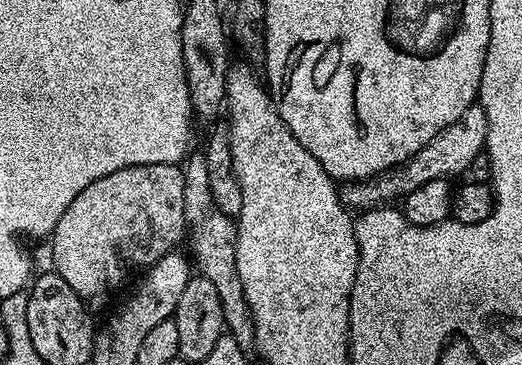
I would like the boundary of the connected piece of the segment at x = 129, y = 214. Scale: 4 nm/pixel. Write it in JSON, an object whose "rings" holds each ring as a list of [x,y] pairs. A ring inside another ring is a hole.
{"rings":[[[139,164],[138,166],[130,166],[122,170],[114,170],[114,174],[106,174],[106,178],[98,178],[94,182],[90,182],[90,186],[86,186],[86,190],[82,190],[82,194],[78,194],[78,198],[74,198],[74,202],[70,202],[70,206],[66,206],[66,214],[62,214],[62,218],[58,218],[58,226],[54,226],[50,243],[52,243],[52,264],[56,275],[61,276],[74,290],[74,294],[78,294],[78,298],[83,300],[89,306],[95,304],[104,304],[108,300],[108,295],[127,278],[131,272],[139,270],[147,270],[152,264],[158,262],[164,255],[175,253],[181,247],[182,241],[186,236],[184,226],[184,207],[182,206],[182,190],[184,189],[184,169],[180,164]]]}

